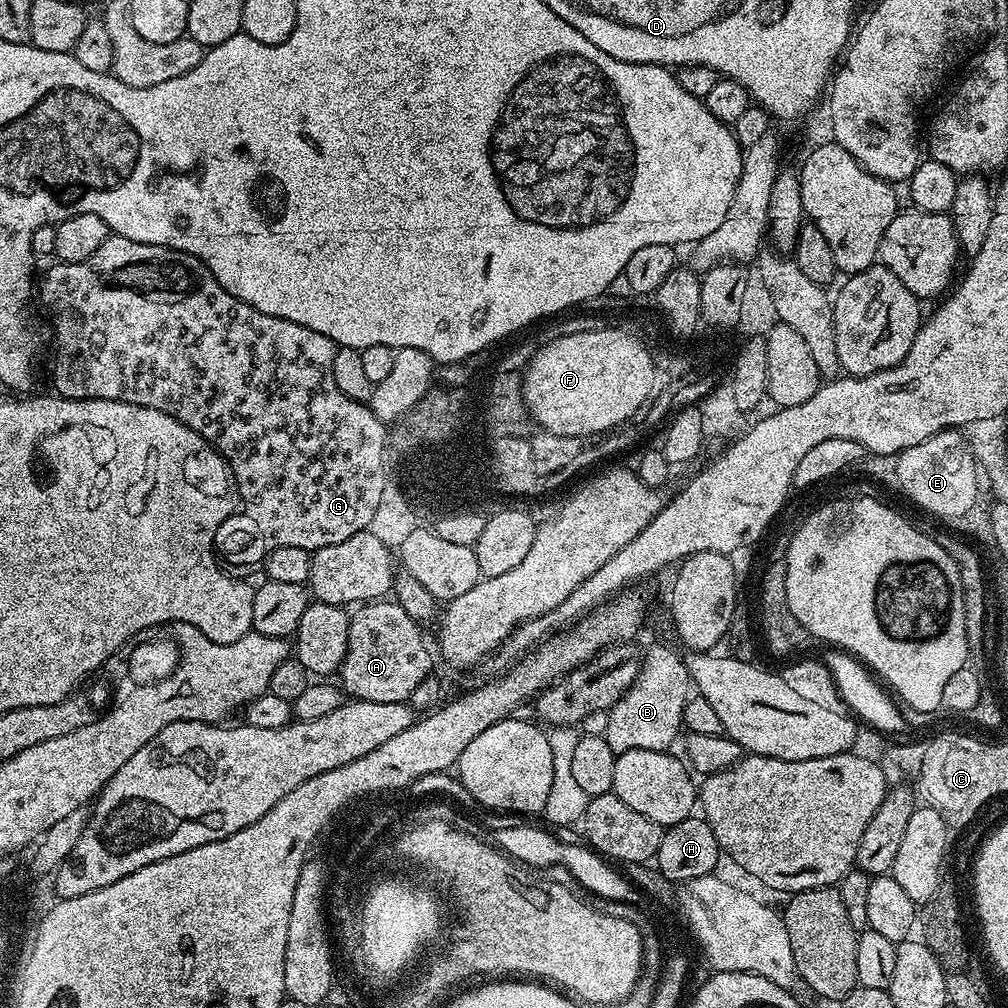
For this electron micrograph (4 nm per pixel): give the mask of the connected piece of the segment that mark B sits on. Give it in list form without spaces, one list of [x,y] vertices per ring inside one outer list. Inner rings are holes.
[[[664,644],[654,645],[639,661],[636,680],[607,711],[608,725],[603,737],[606,742],[610,742],[610,750],[617,754],[626,750],[669,751],[676,735],[677,740],[681,735],[684,707],[693,688],[685,657],[679,656],[674,649]]]

